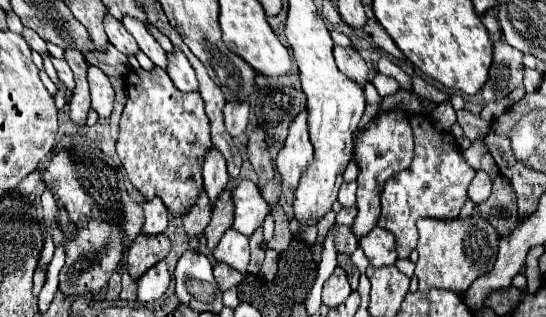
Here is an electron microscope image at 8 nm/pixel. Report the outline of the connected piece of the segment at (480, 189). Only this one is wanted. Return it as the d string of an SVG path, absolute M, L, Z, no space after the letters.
M478 170L474 180L472 180L472 184L470 184L470 188L468 188L470 200L474 204L480 204L480 202L484 202L490 196L490 192L492 192L492 182L490 182L488 174L484 170Z

